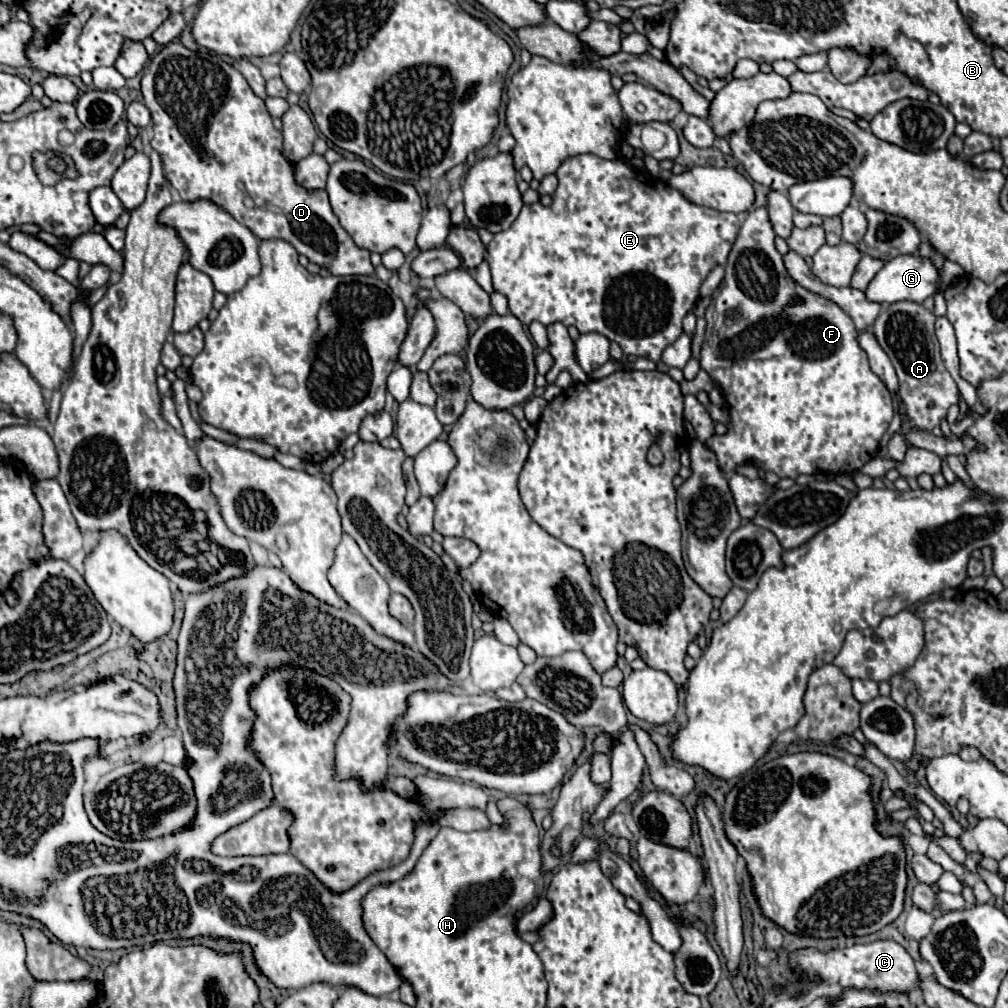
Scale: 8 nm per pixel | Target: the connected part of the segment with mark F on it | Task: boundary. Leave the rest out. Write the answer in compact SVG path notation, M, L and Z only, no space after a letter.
M767 208L751 210L747 214L747 218L745 218L745 222L739 230L739 238L735 240L733 250L727 258L725 278L723 278L721 286L712 295L712 299L715 299L715 301L711 302L704 315L709 324L707 324L707 332L705 332L705 340L703 340L703 348L701 348L701 368L705 372L709 372L715 386L721 388L727 410L729 410L727 432L723 436L711 436L705 442L705 446L717 456L719 468L725 474L735 472L743 464L755 464L757 468L761 468L765 472L775 472L779 478L793 478L793 480L801 474L817 474L817 472L851 474L853 470L859 470L863 464L867 464L869 460L873 460L877 456L881 436L885 434L885 430L889 428L889 422L893 418L891 394L889 394L887 386L883 384L883 380L879 380L879 376L875 376L875 372L871 372L871 368L867 364L867 356L863 356L863 350L859 348L859 344L855 340L857 328L855 328L853 320L835 302L823 300L823 296L815 296L813 292L807 292L805 288L795 284L787 276L781 254L775 250L773 240L775 240L775 232L773 232Z

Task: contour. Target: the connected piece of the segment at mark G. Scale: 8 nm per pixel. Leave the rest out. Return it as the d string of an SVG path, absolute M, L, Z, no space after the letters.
M895 256L883 264L883 268L869 282L865 296L869 302L877 304L895 304L901 300L911 300L921 304L925 298L933 296L937 288L937 270L929 258L921 256Z

